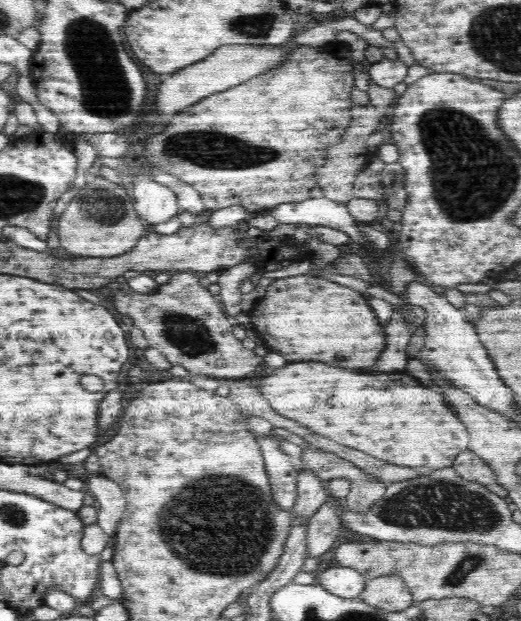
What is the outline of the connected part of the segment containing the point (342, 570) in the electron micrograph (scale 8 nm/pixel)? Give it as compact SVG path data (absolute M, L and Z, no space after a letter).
M337 565L318 572L318 578L319 585L327 590L327 593L346 599L358 598L367 584L367 579L363 579L363 576L353 568Z

